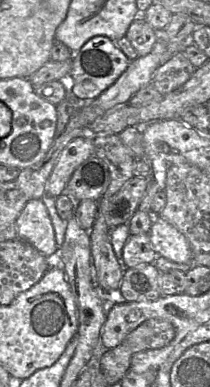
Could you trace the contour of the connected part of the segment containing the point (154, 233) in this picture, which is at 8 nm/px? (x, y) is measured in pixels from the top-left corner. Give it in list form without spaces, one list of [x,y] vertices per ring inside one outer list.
[[[154,215],[149,233],[158,258],[161,256],[177,263],[193,263],[193,255],[186,237],[167,220]]]

